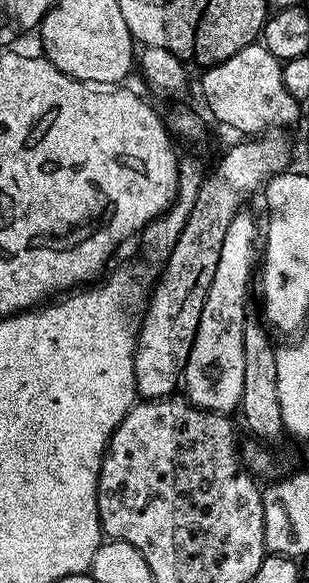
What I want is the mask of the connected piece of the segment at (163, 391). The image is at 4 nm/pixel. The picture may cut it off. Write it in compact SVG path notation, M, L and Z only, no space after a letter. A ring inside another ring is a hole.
M247 138L244 144L235 144L219 160L215 169L206 173L203 185L197 190L197 203L193 205L193 214L177 238L177 246L163 264L159 281L152 287L147 301L147 313L139 325L139 343L135 345L135 390L143 400L161 400L172 395L171 392L181 384L183 368L193 346L197 326L201 322L201 306L205 306L205 294L209 294L209 282L213 282L213 273L217 270L217 261L221 259L221 242L229 230L229 222L244 207L243 204L263 183L270 181L288 167L287 160L279 148L270 148L263 138Z

